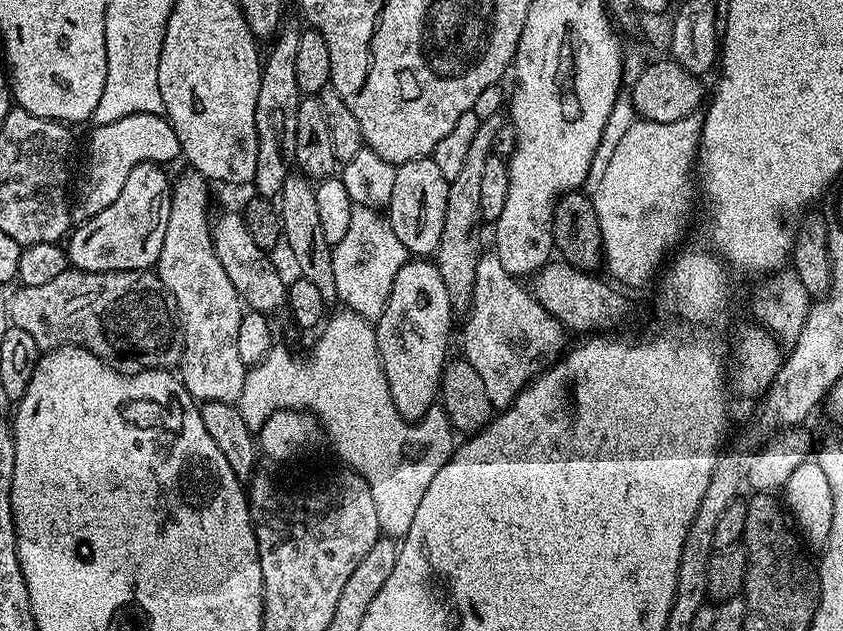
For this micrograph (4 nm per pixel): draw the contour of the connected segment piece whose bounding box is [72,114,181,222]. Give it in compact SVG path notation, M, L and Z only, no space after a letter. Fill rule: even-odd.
M130 114L118 122L96 124L88 136L88 153L84 156L84 181L80 184L80 197L75 197L72 214L77 221L89 220L94 214L106 210L110 202L122 194L126 178L134 166L149 162L165 162L181 155L178 134L164 116L154 114Z

